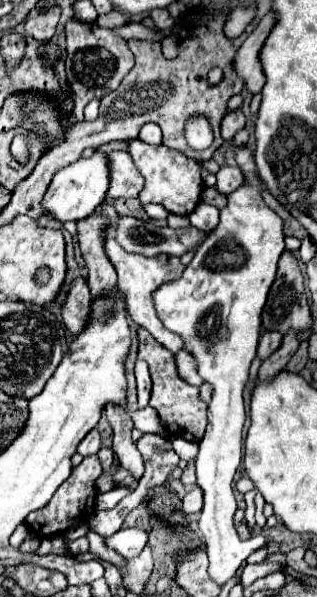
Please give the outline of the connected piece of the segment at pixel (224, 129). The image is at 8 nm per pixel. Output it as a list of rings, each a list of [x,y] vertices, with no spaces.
[[[240,108],[228,112],[228,114],[224,116],[222,124],[220,124],[220,132],[222,132],[222,138],[224,138],[226,142],[232,140],[234,134],[236,134],[238,130],[242,130],[242,128],[244,128],[244,114],[242,114]]]

